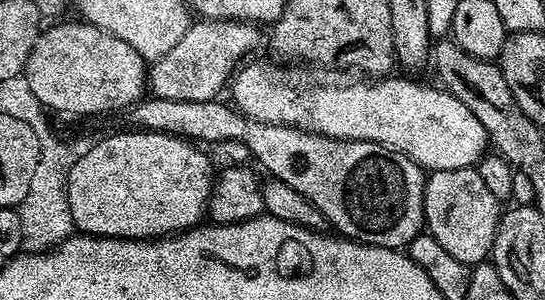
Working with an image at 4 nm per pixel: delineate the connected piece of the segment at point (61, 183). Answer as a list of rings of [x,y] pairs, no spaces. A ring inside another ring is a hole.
[[[82,136],[76,143],[64,146],[58,139],[45,141],[44,151],[36,164],[28,194],[17,207],[20,216],[22,247],[25,253],[45,253],[53,246],[58,246],[64,239],[73,235],[74,221],[69,207],[66,182],[72,164],[80,160],[85,153],[95,147],[97,137]]]

